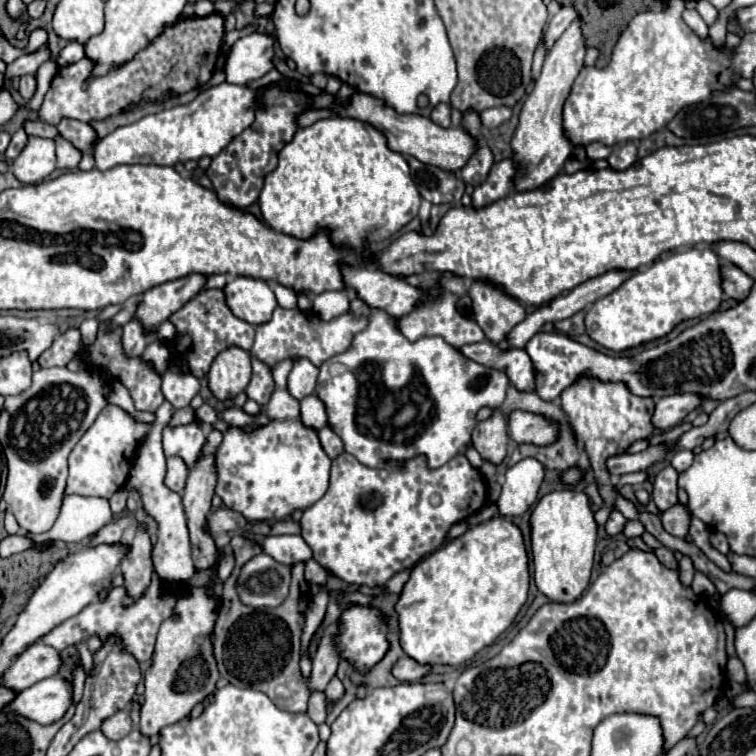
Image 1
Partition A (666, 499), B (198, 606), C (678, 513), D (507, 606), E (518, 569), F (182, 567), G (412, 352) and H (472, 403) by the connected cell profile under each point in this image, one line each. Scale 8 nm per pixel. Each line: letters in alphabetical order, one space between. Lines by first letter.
A
B
C
D E
F
G H

